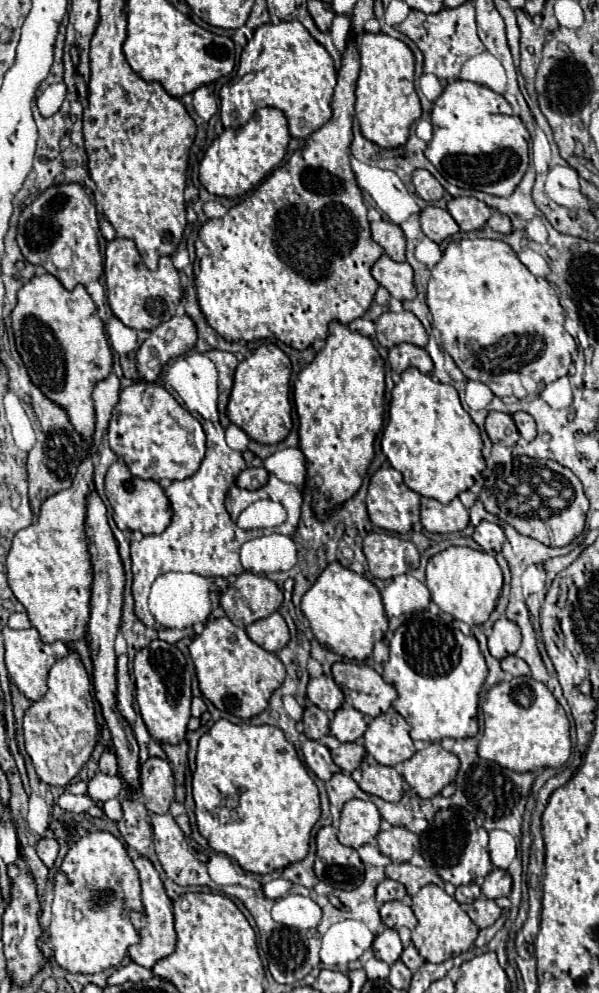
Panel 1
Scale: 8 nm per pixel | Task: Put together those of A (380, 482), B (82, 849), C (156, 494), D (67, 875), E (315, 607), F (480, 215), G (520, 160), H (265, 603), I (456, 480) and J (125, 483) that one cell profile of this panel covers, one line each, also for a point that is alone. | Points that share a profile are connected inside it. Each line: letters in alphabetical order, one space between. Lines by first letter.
A
B D
C J
E
F
G
H
I

